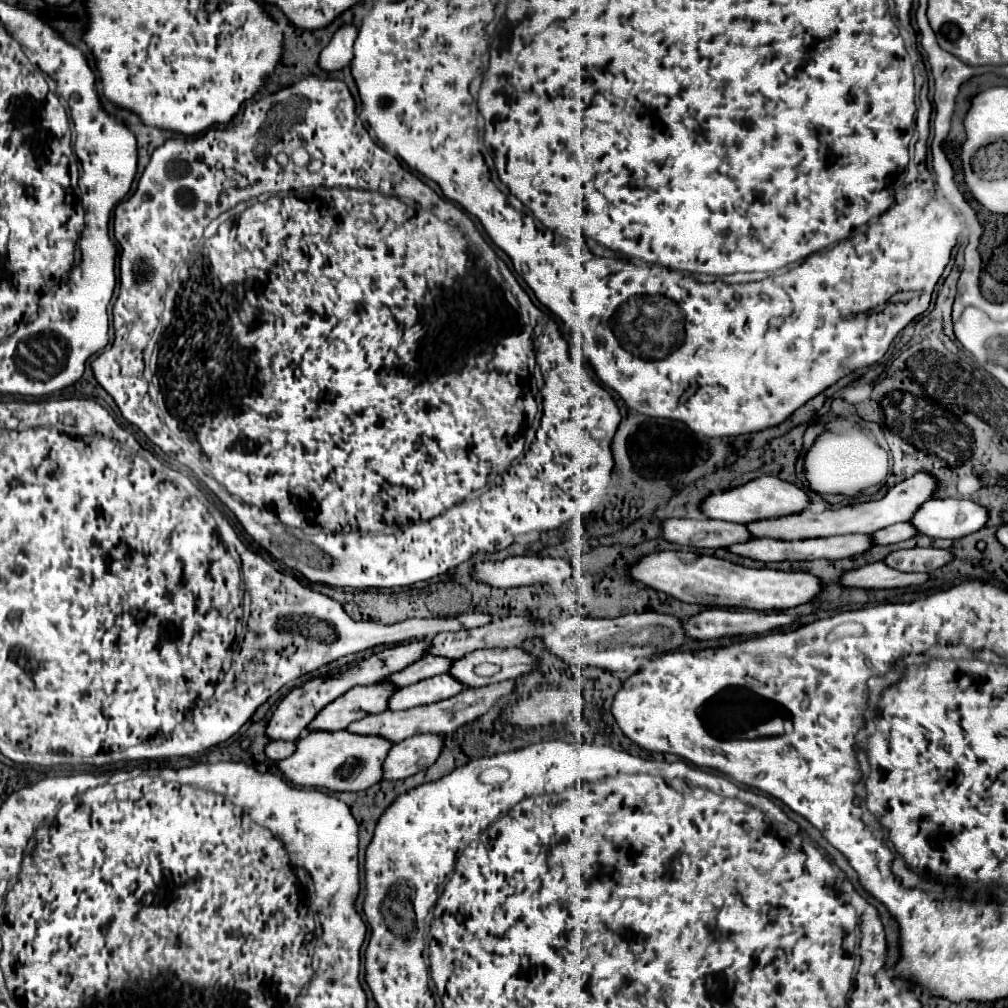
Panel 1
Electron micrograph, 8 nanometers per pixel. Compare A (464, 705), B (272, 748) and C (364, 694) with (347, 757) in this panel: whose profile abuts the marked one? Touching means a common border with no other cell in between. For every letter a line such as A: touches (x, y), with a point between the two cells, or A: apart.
A: touches (369, 736)
B: touches (290, 755)
C: touches (326, 731)

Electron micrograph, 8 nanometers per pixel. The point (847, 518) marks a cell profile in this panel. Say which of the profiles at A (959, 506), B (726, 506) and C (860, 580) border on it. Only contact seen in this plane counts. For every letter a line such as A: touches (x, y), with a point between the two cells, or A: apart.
A: touches (918, 506)
B: touches (776, 515)
C: apart

